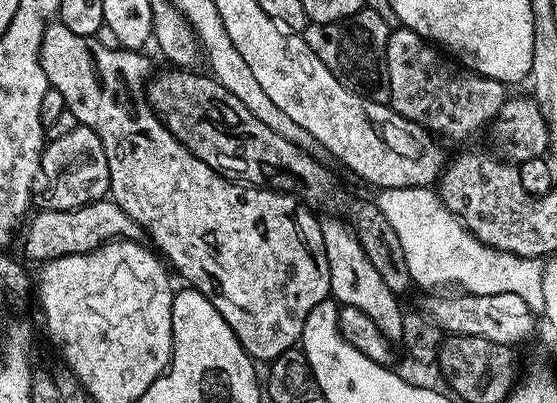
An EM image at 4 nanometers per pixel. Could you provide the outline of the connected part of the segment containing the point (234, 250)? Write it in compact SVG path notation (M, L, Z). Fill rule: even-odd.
M52 20L45 25L44 35L42 36L42 40L40 41L40 63L42 64L42 72L46 72L46 76L48 77L48 85L51 87L53 91L56 90L60 93L60 98L62 101L68 105L68 110L73 114L77 119L75 120L79 125L85 126L86 128L93 129L94 132L97 133L98 139L102 142L102 148L105 149L105 154L109 160L109 191L111 201L114 201L134 219L137 224L140 226L141 231L146 232L152 237L151 245L153 247L159 246L159 253L163 255L165 259L169 263L172 262L181 262L180 270L185 278L187 285L189 287L195 288L197 290L201 290L208 299L212 301L214 304L214 308L218 308L218 312L226 321L230 324L230 328L234 332L234 336L238 341L242 344L242 348L248 353L248 357L255 360L257 363L264 362L263 364L271 363L272 359L277 358L278 356L282 356L282 352L286 352L287 350L293 349L299 343L300 333L302 332L302 328L304 327L304 321L306 320L306 316L310 316L310 308L314 308L314 304L318 304L322 299L329 297L332 285L330 284L330 268L328 267L328 261L326 260L326 252L324 251L324 241L322 240L322 232L320 231L320 218L317 217L315 213L309 207L302 204L301 199L297 197L297 195L291 192L285 192L283 190L277 190L276 182L268 182L261 181L258 178L251 183L239 183L235 179L225 178L224 175L218 173L216 170L212 170L204 163L202 160L198 160L195 156L190 153L186 147L182 143L180 143L174 135L172 135L169 130L164 127L163 122L160 121L159 118L156 117L155 112L151 109L148 104L148 99L145 97L145 85L146 79L153 73L154 68L152 68L151 64L148 63L148 58L144 55L144 52L137 52L135 50L126 50L123 48L117 48L115 45L107 46L104 42L99 42L101 39L99 37L93 36L87 38L86 36L78 36L78 32L70 32L70 28L66 28L59 22L58 20Z

